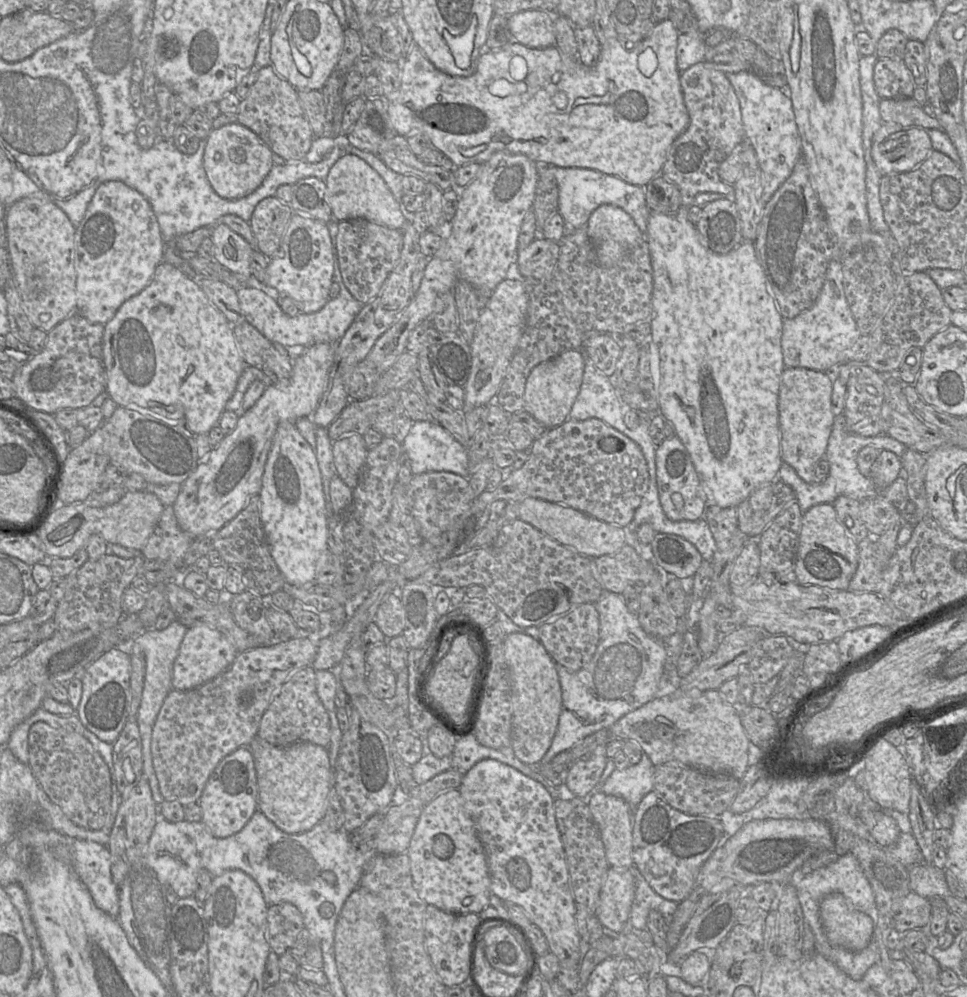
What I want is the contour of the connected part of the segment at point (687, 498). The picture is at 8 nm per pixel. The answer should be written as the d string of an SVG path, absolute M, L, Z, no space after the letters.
M678 436L665 438L656 450L656 482L662 509L671 521L695 521L704 517L707 500L689 452Z

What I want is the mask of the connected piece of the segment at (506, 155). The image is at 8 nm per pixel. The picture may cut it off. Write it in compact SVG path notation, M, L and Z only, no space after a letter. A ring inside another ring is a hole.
M498 151L495 152L488 161L482 164L480 171L478 172L475 179L473 179L466 187L459 188L460 190L458 190L458 206L456 209L456 213L453 219L451 220L451 232L449 237L447 239L442 240L440 248L435 252L435 254L431 257L429 263L426 265L419 289L415 292L409 304L402 311L398 319L376 340L375 344L373 345L372 349L366 357L367 359L373 362L379 373L382 374L385 371L387 371L393 365L396 359L404 351L406 351L406 343L412 330L423 320L431 319L434 313L436 298L439 297L439 295L442 295L446 292L453 291L454 286L459 280L466 281L470 283L473 287L487 287L488 289L493 291L495 287L505 279L510 264L515 262L517 258L518 237L520 233L520 227L527 212L530 211L533 207L538 179L539 165L536 162L534 162L533 160L531 160L523 154L510 153L507 151Z

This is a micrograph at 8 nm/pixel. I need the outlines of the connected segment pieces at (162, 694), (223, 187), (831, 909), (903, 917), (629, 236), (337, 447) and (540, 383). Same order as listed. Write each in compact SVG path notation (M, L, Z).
M175 619L174 621L172 621L172 623L170 623L169 626L167 626L163 630L144 630L134 638L132 646L132 654L144 653L146 660L144 687L136 722L139 727L139 733L142 743L143 774L146 776L149 782L152 797L157 806L159 806L164 801L164 798L160 792L159 782L153 767L151 753L152 730L160 708L166 696L172 690L171 680L173 664L178 655L179 647L187 629L188 627Z
M238 122L212 129L206 139L203 167L217 195L240 199L256 190L274 165L270 148L249 128Z
M835 892L822 899L820 917L826 937L834 946L860 951L873 939L874 920L856 910L841 893Z
M910 891L898 905L893 916L893 928L905 933L915 928L928 927L931 917L931 906L928 899Z
M603 204L590 215L585 226L598 263L613 267L643 239L643 233L623 209Z
M360 434L343 435L332 443L336 474L352 490L359 482L368 449Z
M577 349L565 351L549 361L538 364L526 380L523 410L547 429L562 425L569 418L571 407L579 393L583 372L583 352Z

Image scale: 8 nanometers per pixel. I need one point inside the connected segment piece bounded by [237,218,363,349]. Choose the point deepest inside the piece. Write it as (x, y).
(260, 308)

